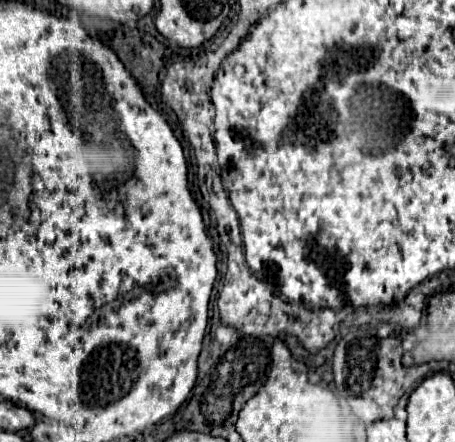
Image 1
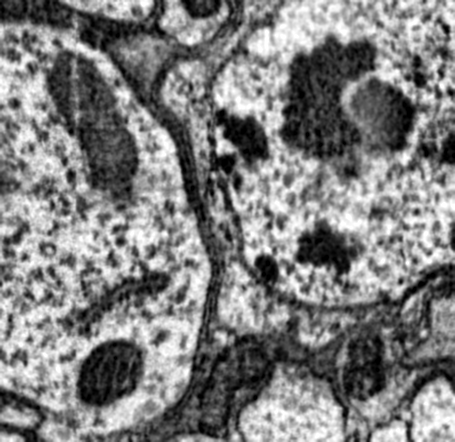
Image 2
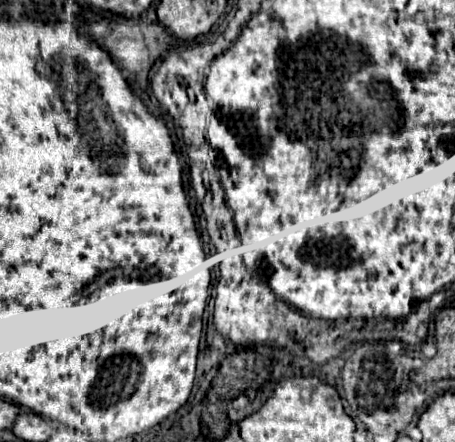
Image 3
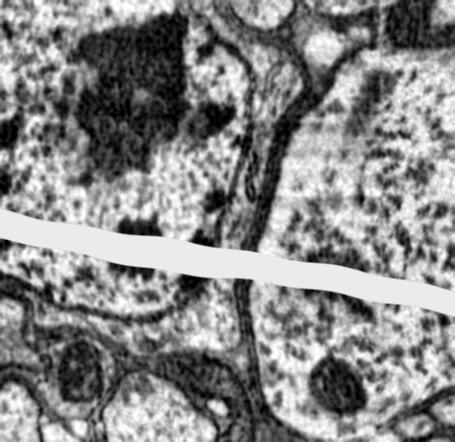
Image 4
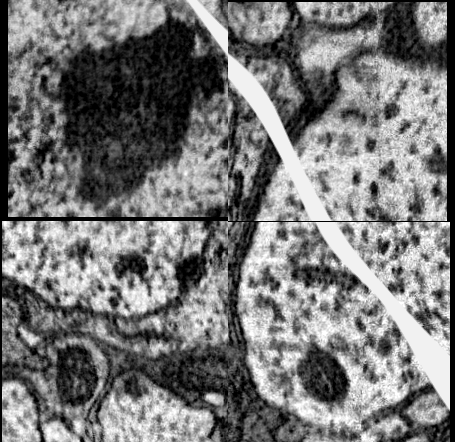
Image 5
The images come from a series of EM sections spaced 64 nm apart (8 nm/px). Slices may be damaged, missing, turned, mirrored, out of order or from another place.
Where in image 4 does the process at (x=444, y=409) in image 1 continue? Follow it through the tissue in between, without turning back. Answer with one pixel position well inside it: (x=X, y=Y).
(x=8, y=429)

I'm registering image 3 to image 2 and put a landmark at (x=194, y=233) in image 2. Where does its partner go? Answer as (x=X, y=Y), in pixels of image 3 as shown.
(x=193, y=231)

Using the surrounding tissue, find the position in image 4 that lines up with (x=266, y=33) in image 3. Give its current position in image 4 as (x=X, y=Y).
(x=186, y=33)

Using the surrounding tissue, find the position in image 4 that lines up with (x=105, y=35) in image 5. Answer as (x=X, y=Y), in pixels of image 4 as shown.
(x=107, y=19)

